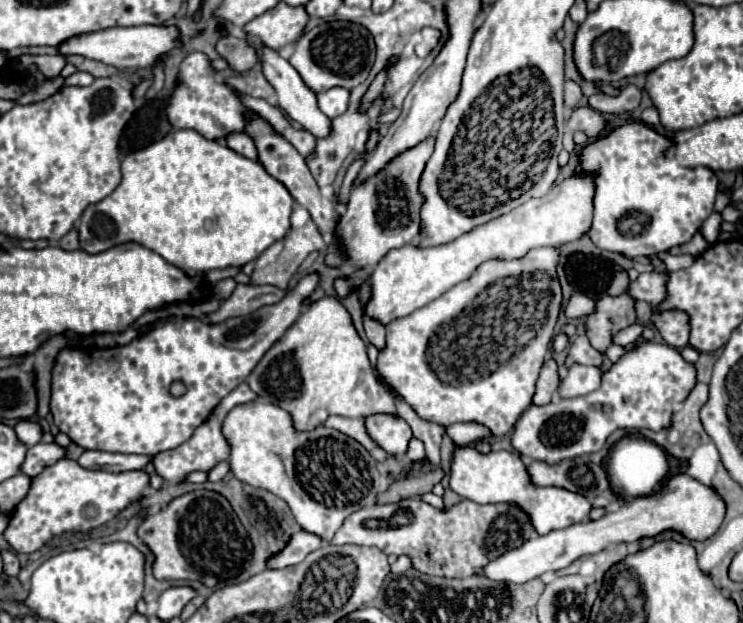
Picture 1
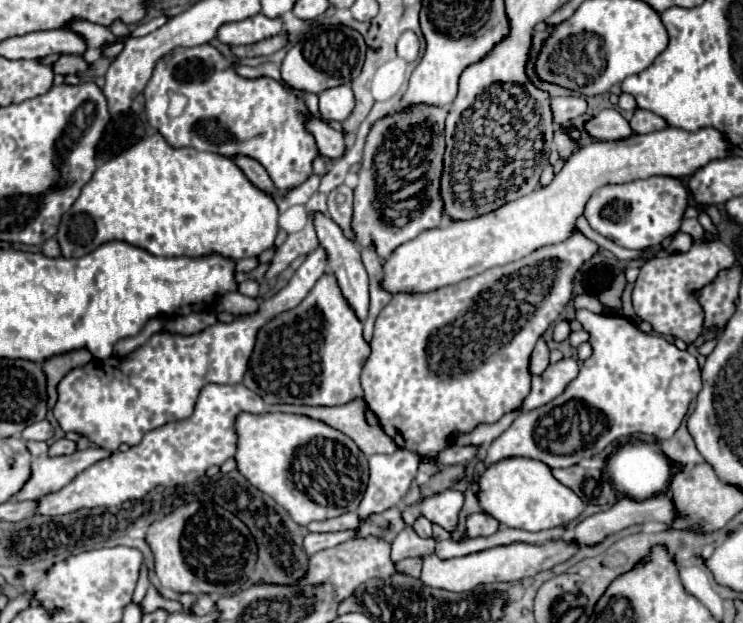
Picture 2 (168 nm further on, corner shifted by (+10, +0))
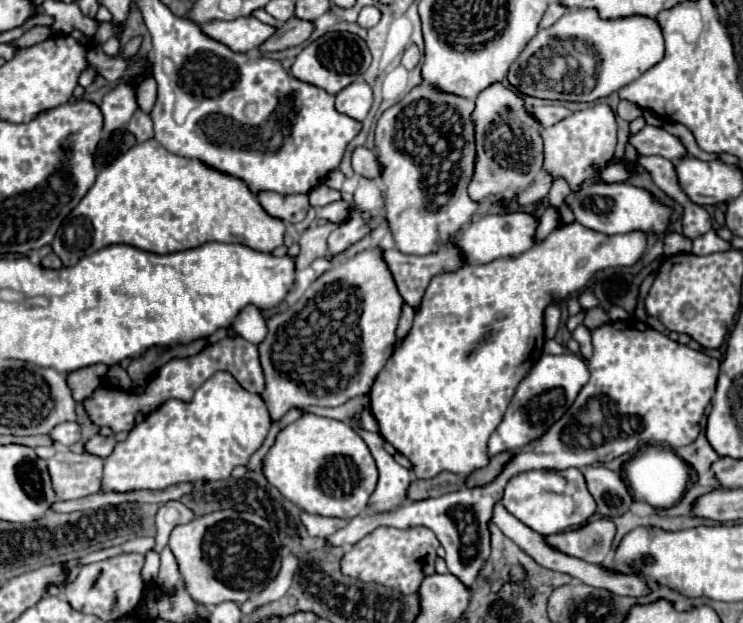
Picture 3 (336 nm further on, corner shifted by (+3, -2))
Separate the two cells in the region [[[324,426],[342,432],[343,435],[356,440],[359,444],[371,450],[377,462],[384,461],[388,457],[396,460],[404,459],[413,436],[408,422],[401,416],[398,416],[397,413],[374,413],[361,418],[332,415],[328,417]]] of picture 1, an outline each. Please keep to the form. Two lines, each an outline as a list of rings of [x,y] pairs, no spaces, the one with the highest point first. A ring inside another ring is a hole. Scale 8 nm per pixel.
[[[374,413],[361,417],[367,435],[388,457],[404,459],[412,440],[408,422],[397,413]]]
[[[332,415],[328,417],[324,426],[326,426],[326,428],[332,428],[334,430],[338,430],[338,432],[342,432],[343,435],[356,440],[356,442],[362,444],[362,446],[371,450],[374,455],[374,459],[377,460],[377,462],[388,459],[386,452],[383,452],[381,448],[377,447],[375,442],[367,435],[361,418],[348,418]]]

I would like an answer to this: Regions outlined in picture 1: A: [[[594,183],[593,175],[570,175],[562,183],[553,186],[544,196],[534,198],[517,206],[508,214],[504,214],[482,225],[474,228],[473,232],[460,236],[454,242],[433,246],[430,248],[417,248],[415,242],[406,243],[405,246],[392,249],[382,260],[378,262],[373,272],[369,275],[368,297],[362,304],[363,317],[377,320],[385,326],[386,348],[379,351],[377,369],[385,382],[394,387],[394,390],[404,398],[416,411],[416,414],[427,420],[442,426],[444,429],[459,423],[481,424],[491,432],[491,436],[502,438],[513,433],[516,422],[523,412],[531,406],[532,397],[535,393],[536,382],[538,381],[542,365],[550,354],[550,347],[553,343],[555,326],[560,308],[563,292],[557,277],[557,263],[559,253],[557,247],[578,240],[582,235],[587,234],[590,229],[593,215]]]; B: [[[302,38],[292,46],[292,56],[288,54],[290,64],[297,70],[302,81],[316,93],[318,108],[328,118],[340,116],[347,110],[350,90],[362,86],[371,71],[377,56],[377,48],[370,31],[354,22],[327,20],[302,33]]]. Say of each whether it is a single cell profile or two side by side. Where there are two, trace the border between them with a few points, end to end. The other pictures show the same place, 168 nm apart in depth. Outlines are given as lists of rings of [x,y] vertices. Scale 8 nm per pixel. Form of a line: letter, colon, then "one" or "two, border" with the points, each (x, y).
A: two, border (555, 248), (538, 246), (519, 257), (486, 259), (465, 279), (385, 327)
B: two, border (349, 90), (345, 87), (335, 86), (316, 93)

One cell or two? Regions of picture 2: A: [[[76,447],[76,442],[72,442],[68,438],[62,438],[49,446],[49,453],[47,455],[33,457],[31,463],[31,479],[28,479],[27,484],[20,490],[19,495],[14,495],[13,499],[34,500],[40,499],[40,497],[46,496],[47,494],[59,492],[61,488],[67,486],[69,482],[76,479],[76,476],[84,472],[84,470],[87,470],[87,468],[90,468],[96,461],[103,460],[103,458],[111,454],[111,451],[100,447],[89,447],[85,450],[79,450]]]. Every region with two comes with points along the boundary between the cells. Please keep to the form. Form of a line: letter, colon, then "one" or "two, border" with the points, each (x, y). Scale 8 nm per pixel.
A: two, border (79, 450), (69, 454), (48, 454)

